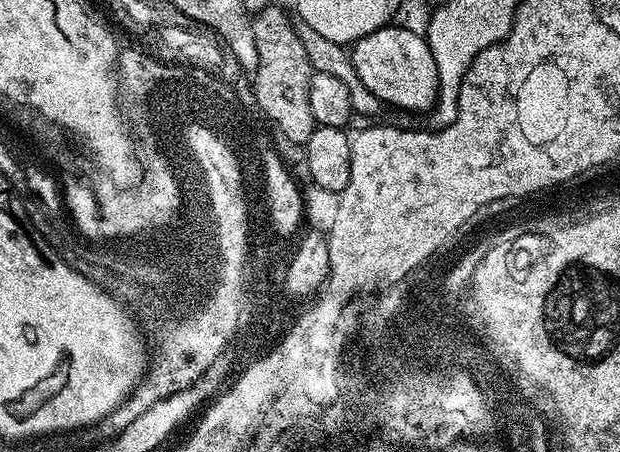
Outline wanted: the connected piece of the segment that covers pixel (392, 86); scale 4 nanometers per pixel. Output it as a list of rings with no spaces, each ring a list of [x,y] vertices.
[[[394,26],[381,27],[355,41],[349,48],[352,65],[359,73],[364,88],[375,94],[382,105],[391,103],[404,111],[429,112],[438,101],[438,78],[436,61],[432,61],[426,36],[419,32],[417,35],[406,27]]]

